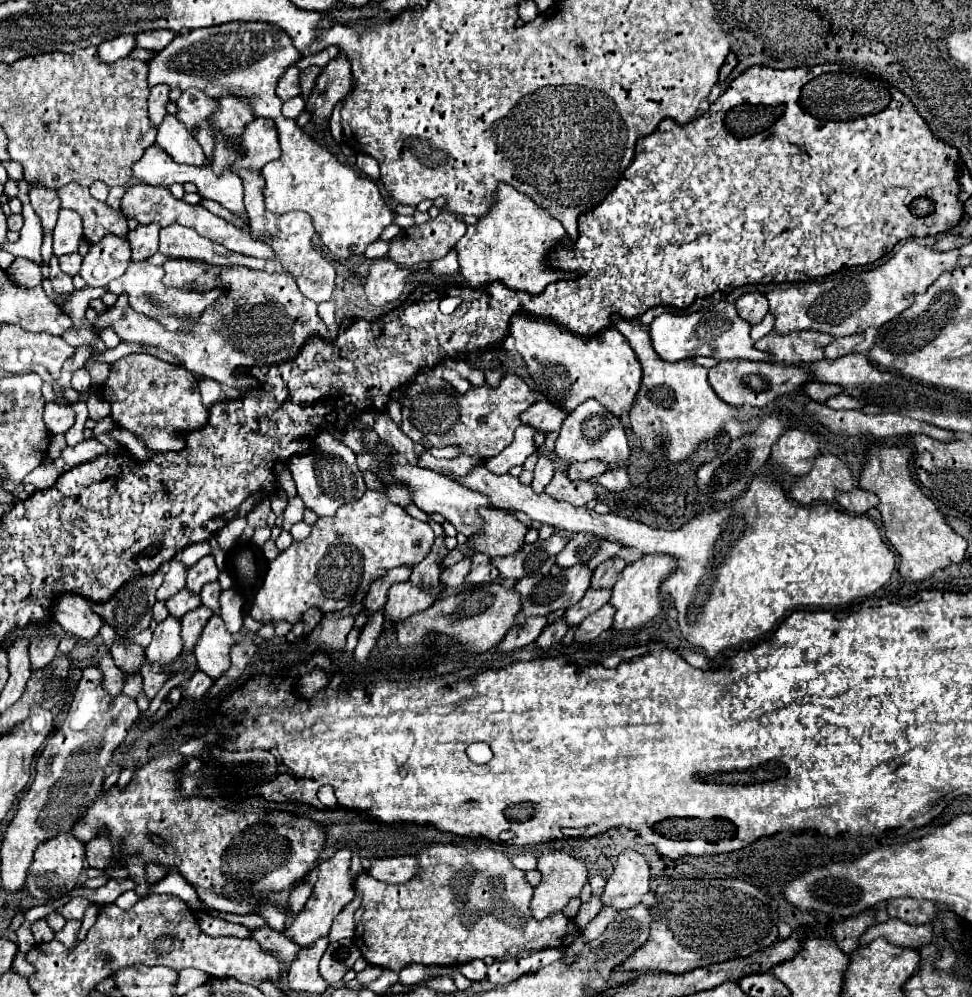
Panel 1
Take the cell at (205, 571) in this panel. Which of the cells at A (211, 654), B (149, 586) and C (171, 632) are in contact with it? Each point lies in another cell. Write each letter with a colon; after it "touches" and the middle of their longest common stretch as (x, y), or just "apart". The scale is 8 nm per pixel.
A: apart
B: apart
C: apart

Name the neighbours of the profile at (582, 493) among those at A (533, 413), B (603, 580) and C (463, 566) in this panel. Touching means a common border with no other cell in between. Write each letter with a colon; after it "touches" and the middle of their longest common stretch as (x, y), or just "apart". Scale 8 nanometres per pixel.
A: apart
B: apart
C: apart

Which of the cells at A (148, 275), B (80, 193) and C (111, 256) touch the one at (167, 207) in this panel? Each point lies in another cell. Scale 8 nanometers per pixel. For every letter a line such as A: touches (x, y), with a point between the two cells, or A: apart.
A: apart
B: touches (122, 213)
C: apart

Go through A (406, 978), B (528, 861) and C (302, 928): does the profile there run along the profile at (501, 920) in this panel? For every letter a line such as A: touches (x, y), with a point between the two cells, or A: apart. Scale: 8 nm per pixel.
A: touches (413, 964)
B: touches (514, 865)
C: touches (354, 888)

